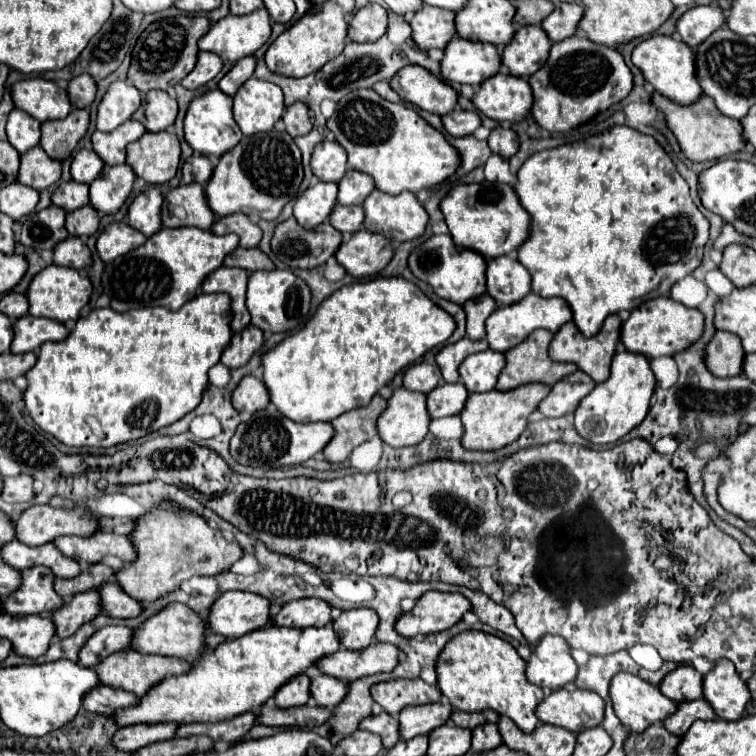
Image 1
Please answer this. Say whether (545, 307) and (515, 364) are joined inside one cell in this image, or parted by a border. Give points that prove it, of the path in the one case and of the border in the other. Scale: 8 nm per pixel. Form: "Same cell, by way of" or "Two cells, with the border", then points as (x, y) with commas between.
Two cells, with the border (504, 353), (527, 340), (533, 331), (544, 329), (554, 333)

